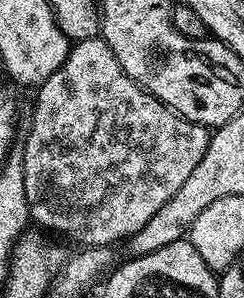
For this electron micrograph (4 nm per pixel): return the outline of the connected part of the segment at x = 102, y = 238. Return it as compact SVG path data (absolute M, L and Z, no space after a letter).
M102 36L74 42L65 63L61 63L61 67L57 71L53 71L53 75L49 75L49 79L45 79L43 85L38 86L36 93L39 94L35 97L35 115L31 119L31 130L27 133L27 142L22 142L21 145L23 170L25 171L25 199L29 203L31 221L52 234L60 233L60 235L55 234L60 238L72 237L73 240L80 241L78 243L80 246L114 246L115 241L121 240L122 237L124 239L134 237L141 231L141 227L145 227L149 223L149 219L153 219L153 215L157 215L157 211L161 211L161 207L165 207L165 203L169 203L169 199L173 199L173 195L177 195L177 187L181 187L181 183L185 183L185 179L189 179L189 175L193 175L193 167L197 167L197 163L201 163L207 150L208 126L198 125L185 119L181 114L172 111L161 99L157 99L152 93L142 89L125 72L121 63L117 63L109 43L105 43Z

